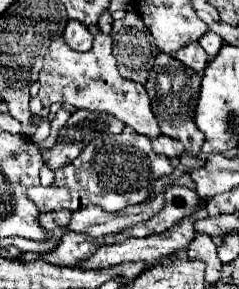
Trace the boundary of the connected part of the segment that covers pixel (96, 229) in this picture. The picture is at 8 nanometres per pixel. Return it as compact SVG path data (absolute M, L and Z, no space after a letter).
M163 194L151 198L149 202L141 202L137 206L123 208L119 212L105 212L101 206L85 206L71 214L71 222L67 230L85 232L89 236L105 236L119 230L125 230L137 222L149 220L163 208Z

